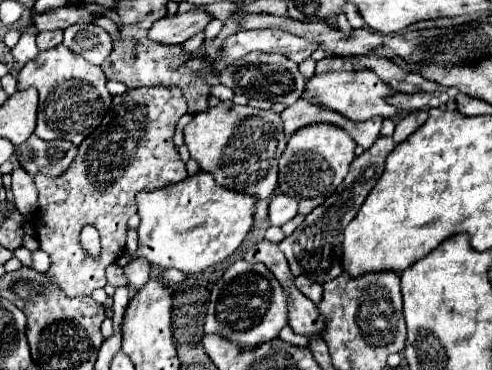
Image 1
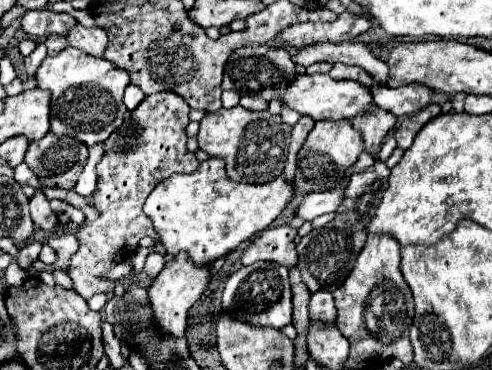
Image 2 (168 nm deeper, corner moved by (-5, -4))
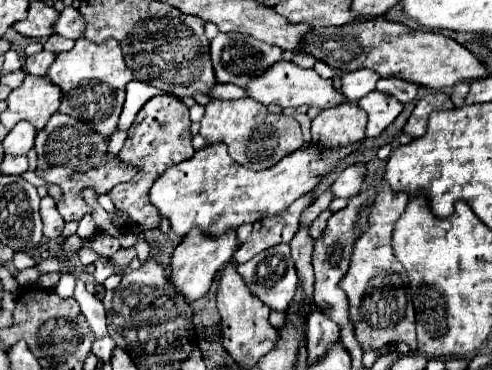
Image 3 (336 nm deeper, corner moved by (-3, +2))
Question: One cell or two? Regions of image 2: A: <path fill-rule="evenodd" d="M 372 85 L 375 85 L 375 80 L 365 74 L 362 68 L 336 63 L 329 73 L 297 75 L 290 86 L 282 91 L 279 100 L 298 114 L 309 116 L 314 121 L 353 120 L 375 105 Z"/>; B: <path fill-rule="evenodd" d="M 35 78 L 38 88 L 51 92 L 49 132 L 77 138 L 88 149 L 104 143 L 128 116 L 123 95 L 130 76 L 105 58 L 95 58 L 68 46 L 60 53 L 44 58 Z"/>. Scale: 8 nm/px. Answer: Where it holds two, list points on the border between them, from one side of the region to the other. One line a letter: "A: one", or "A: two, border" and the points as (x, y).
A: two, border (328, 75), (336, 79), (354, 79), (370, 87)
B: one

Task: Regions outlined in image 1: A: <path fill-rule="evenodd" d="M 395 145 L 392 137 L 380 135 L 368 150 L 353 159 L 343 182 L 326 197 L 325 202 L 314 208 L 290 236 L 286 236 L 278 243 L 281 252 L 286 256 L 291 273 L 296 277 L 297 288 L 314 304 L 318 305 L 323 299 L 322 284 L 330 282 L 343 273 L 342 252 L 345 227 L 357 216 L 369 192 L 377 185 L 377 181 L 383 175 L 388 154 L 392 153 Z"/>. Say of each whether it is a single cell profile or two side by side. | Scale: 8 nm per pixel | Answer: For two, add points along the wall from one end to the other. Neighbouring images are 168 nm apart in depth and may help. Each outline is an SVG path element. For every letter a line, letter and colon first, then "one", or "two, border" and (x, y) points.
A: two, border (296, 277), (307, 277), (321, 285)

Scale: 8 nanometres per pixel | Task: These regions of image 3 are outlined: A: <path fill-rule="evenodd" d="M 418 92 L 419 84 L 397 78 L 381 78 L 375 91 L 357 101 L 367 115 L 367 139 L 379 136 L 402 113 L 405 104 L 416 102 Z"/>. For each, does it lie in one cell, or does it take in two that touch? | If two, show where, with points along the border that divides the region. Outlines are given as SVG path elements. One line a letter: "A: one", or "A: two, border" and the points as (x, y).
A: two, border (375, 91), (382, 91), (393, 95), (404, 104)

